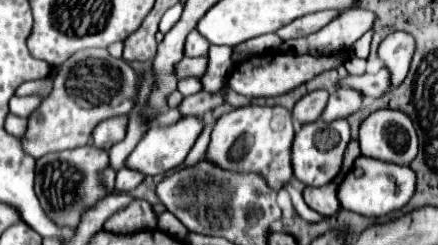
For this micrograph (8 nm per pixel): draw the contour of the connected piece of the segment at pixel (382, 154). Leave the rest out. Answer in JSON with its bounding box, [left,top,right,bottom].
[359,110,419,166]

